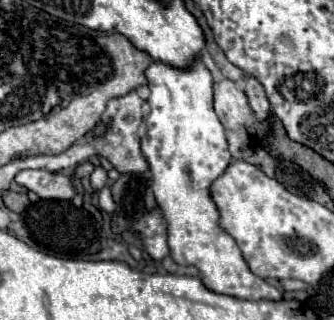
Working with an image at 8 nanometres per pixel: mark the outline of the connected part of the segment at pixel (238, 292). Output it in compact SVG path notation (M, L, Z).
M197 57L185 69L179 69L179 67L161 63L161 61L153 61L145 69L145 77L147 77L149 89L151 89L151 97L147 99L151 111L145 117L147 135L141 139L141 151L149 163L149 169L151 169L153 193L155 193L157 205L163 209L165 219L169 223L169 249L171 249L173 261L177 265L197 267L201 273L203 285L213 293L231 295L237 299L251 299L251 301L261 301L261 299L279 301L279 299L283 299L283 291L279 291L277 287L273 287L265 279L251 273L251 269L247 267L233 237L229 237L217 223L219 213L217 213L217 207L213 205L213 199L209 195L209 187L227 169L227 165L231 161L231 153L227 149L225 129L213 111L211 71L205 67L203 59Z

